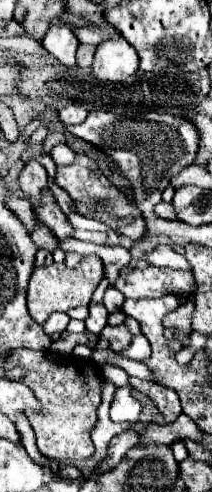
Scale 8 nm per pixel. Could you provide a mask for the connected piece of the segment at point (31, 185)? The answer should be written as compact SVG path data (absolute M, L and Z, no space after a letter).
M28 161L18 175L18 181L20 181L20 189L26 193L26 197L32 203L32 211L36 211L42 205L38 203L38 199L42 197L42 191L48 189L46 169L38 161Z

